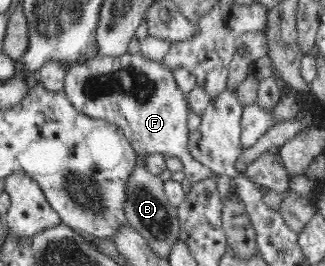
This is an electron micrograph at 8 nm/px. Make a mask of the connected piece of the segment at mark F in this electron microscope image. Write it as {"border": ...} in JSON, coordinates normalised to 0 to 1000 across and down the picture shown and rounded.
{"border":[[[397,195],[372,211],[295,211],[209,252],[197,342],[222,395],[283,447],[308,447],[360,474],[397,526],[409,568],[437,598],[443,575],[523,575],[548,590],[585,684],[609,688],[658,650],[603,605],[578,564],[582,492],[572,470],[585,402],[535,297],[532,263],[486,229]]]}

